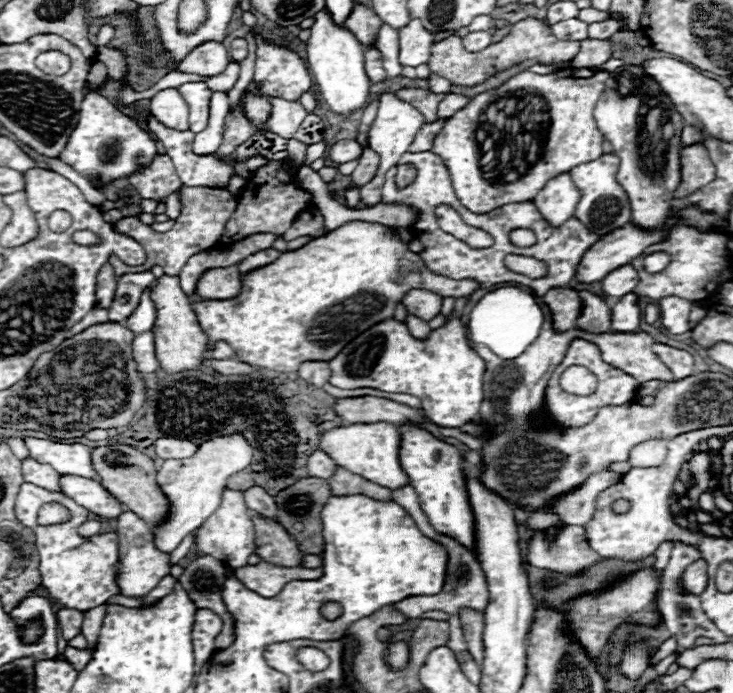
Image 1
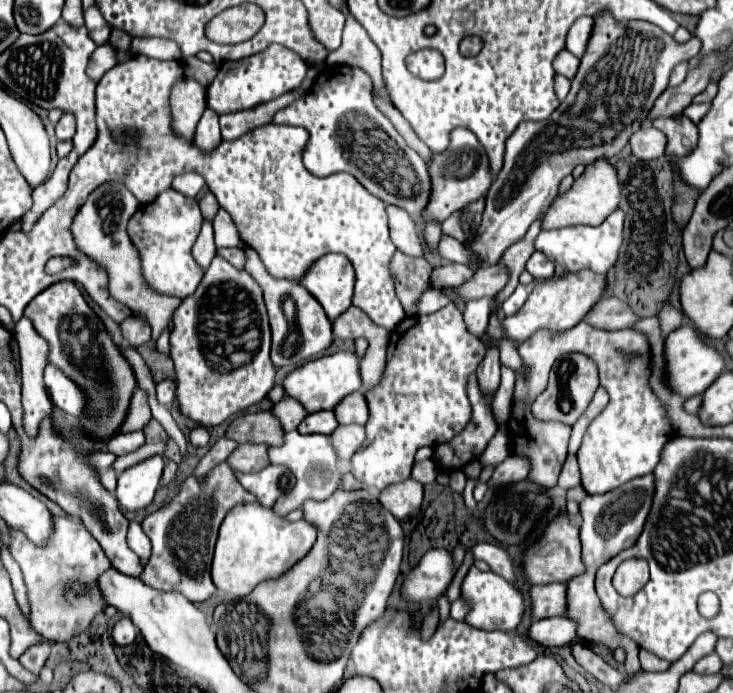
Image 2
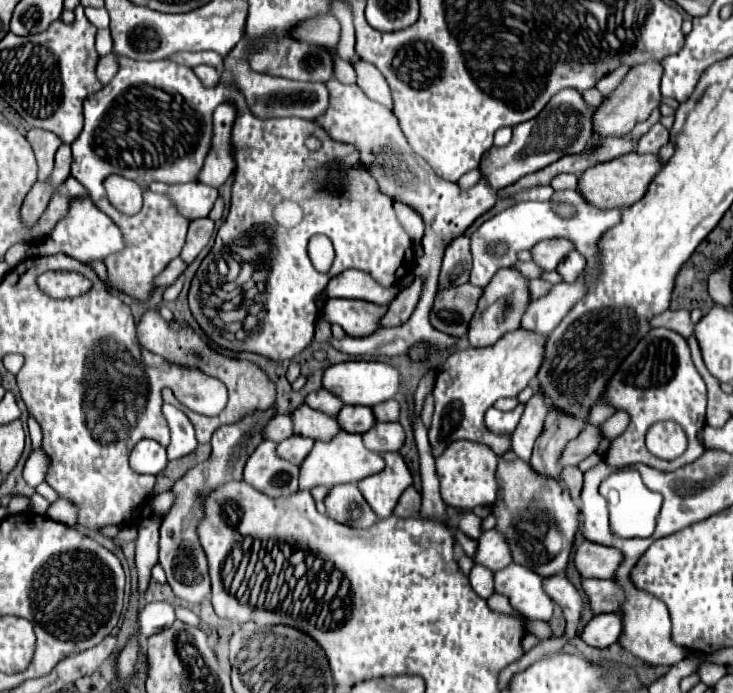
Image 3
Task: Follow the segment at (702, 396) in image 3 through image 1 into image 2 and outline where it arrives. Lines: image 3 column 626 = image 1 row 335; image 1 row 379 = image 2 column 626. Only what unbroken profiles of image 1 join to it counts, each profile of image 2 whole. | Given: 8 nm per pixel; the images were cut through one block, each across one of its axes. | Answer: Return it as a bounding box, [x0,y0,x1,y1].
[514,320,676,494]

